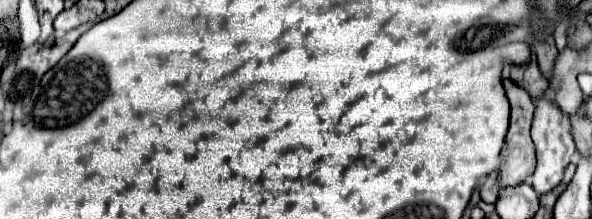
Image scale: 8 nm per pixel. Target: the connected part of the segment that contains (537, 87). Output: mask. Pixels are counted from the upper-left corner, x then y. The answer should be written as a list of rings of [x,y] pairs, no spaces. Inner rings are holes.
[[[535,54],[531,56],[531,60],[527,64],[521,64],[521,66],[513,64],[509,76],[511,76],[511,80],[515,84],[519,84],[525,90],[529,90],[529,94],[533,96],[533,100],[539,100],[545,94],[547,86],[549,86],[549,82],[543,78],[543,74],[541,74],[541,70],[537,66]]]

